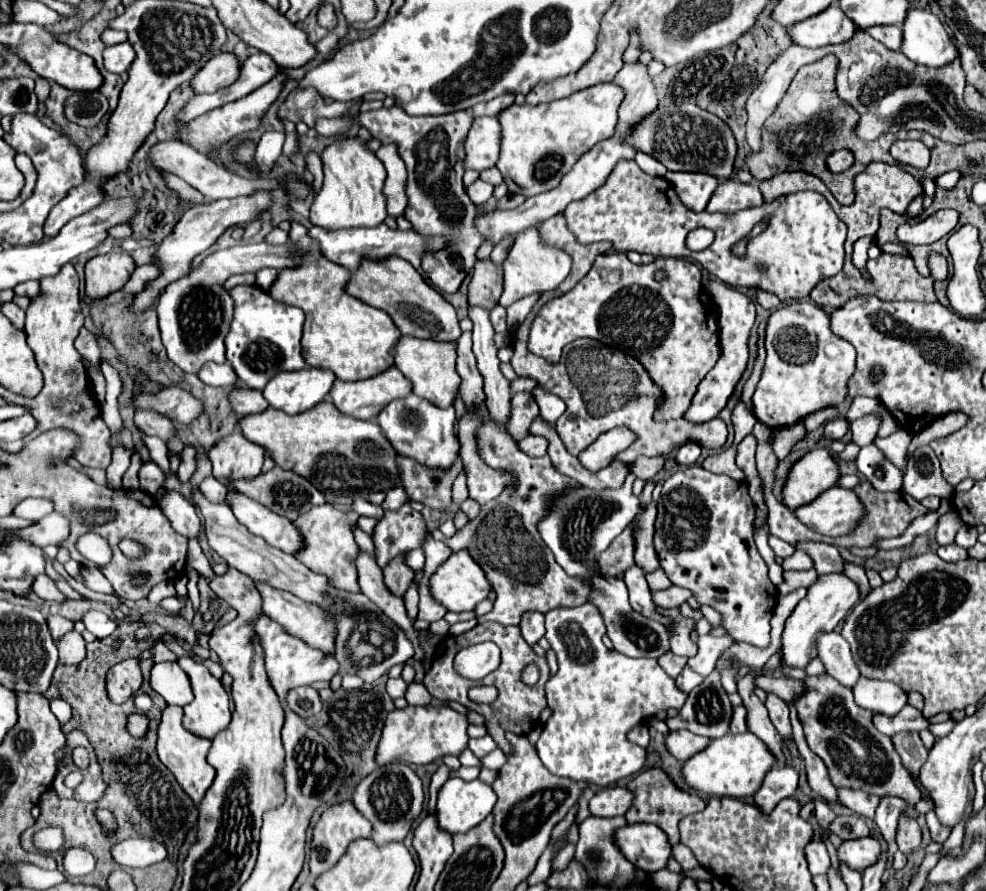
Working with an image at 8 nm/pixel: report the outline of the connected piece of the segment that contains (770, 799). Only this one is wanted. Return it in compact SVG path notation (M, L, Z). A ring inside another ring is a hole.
M774 767L768 771L760 791L754 795L756 805L764 811L770 813L782 799L792 797L798 787L798 773L792 767Z

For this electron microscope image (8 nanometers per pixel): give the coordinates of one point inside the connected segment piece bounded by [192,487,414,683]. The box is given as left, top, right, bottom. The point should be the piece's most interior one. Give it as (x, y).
(368, 643)

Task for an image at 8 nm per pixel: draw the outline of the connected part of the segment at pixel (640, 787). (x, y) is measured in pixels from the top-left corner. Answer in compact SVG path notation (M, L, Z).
M658 767L648 769L644 773L638 773L634 779L628 781L626 787L634 793L634 803L626 811L628 823L636 823L636 821L656 823L668 835L668 839L670 839L672 845L676 845L680 841L680 835L678 835L678 823L680 823L680 819L684 819L690 813L702 811L704 805L706 805L698 795L690 795L690 793L678 789L674 785L674 781L670 779L670 775L664 769L658 769Z

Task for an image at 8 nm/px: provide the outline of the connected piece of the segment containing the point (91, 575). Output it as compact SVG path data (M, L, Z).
M82 566L80 573L87 588L106 595L114 594L111 584L98 569Z

